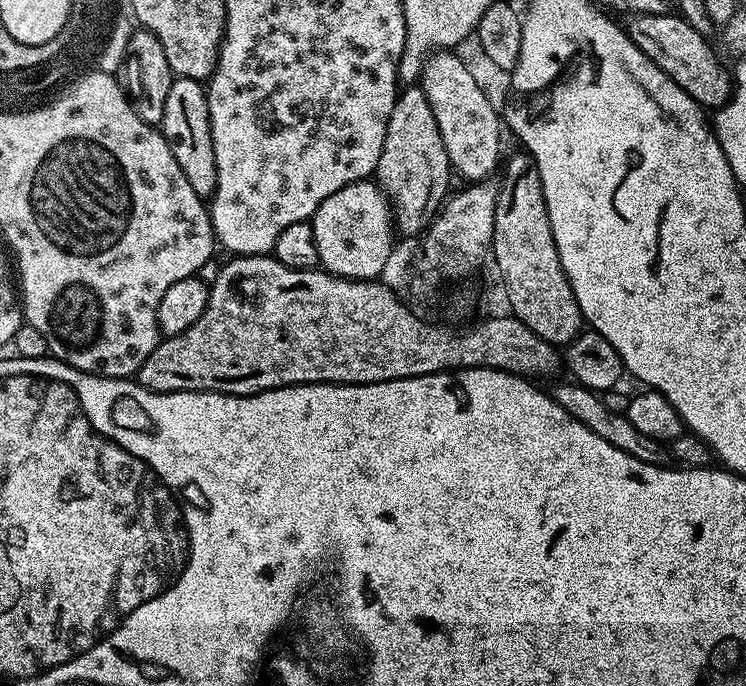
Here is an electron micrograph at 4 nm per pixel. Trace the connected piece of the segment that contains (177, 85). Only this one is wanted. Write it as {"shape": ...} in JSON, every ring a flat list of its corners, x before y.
{"shape":[[185,76,173,79,170,94,166,94,162,131,174,158,178,158,178,166,182,166,182,174,186,174,186,182,194,186,194,194,202,198,211,197,216,191,218,170,214,158,208,98,205,85,201,81,191,80]]}

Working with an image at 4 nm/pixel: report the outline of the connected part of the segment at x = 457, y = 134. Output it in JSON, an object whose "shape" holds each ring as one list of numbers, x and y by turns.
{"shape":[[452,50,437,51,429,55,424,68,424,77,418,80,419,87,424,89,430,108,434,110,434,122,438,122,438,134,442,134,442,142,446,146,448,160,452,163,455,175,465,176,465,181,475,182,487,180,492,171,501,163,500,160,500,128,502,132,502,116,496,113,494,105,488,101,482,85,476,81,476,76,456,57]]}

